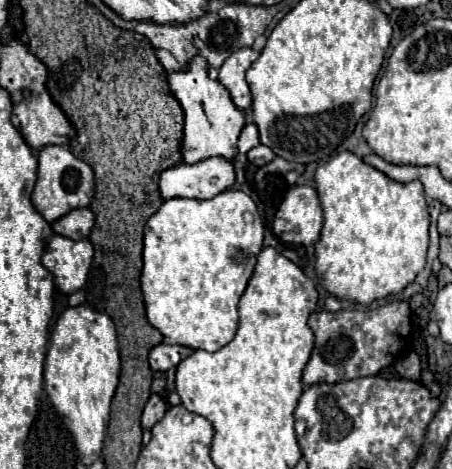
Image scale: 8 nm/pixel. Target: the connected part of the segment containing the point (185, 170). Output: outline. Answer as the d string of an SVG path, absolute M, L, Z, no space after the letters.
M210 157L200 163L180 163L160 175L162 199L192 197L212 199L214 195L230 189L236 181L236 171L230 159Z

